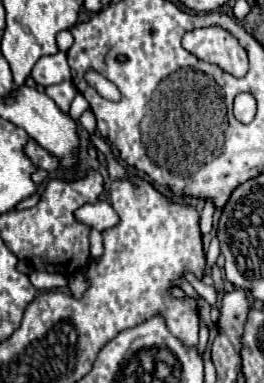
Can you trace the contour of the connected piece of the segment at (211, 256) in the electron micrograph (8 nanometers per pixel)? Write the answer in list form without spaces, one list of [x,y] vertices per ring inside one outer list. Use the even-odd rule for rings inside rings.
[[[215,234],[206,253],[205,275],[211,276],[212,267],[217,261],[219,252],[221,252],[221,248],[219,248],[219,238],[217,238],[217,234]]]

